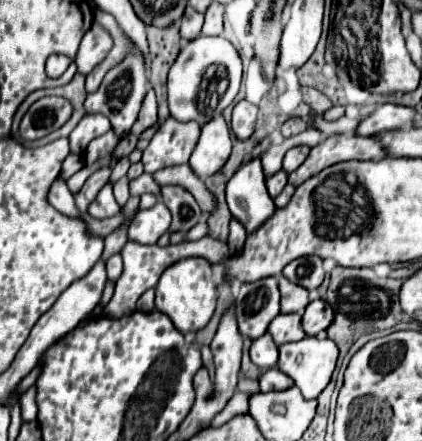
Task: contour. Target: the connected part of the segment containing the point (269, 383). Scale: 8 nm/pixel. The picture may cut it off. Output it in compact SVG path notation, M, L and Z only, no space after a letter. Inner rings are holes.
M278 367L268 369L262 377L260 377L260 391L286 391L294 387L294 381L284 375Z

